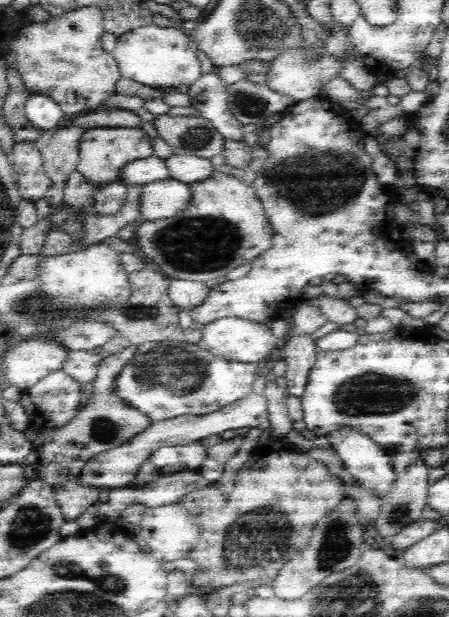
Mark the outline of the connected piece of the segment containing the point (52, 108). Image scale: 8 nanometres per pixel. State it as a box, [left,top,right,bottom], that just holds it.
[25,92,66,132]

